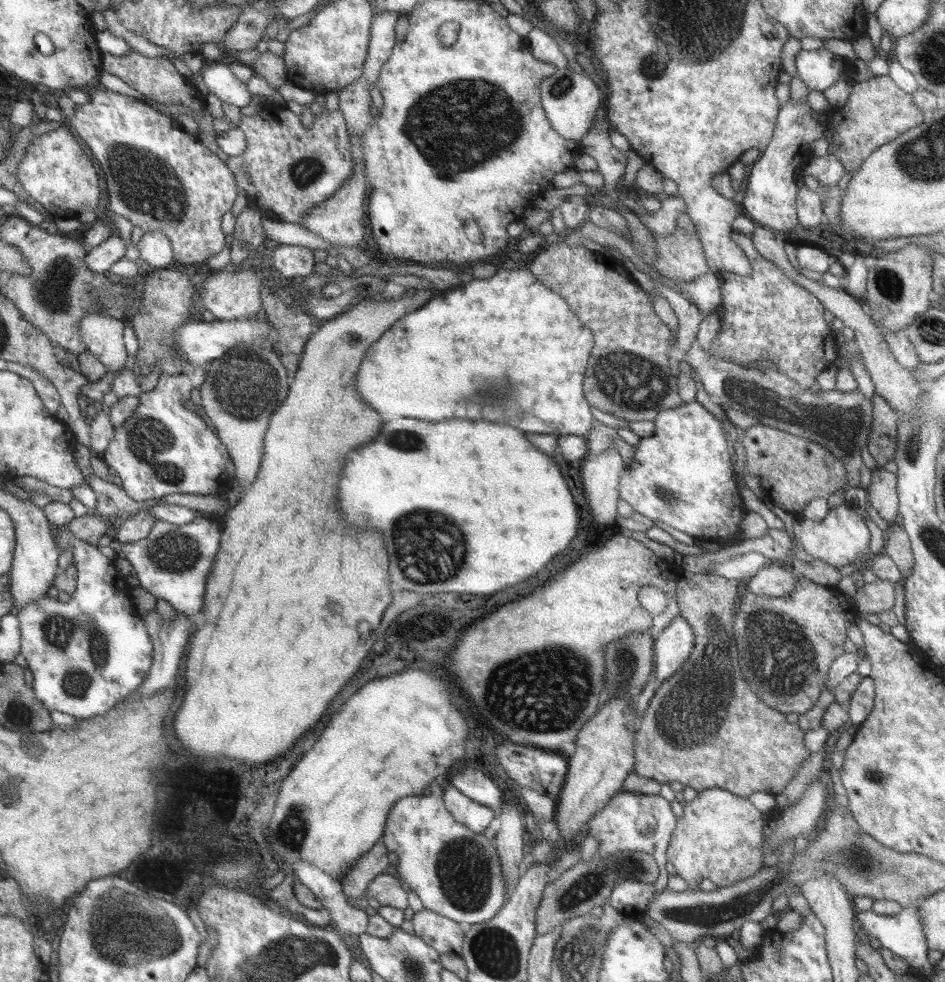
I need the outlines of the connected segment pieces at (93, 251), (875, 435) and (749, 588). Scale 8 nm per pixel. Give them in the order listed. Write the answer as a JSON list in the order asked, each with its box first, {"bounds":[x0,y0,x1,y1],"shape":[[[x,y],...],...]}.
[{"bounds":[85,234,126,274],"shape":[[[112,234],[102,244],[88,250],[85,263],[90,270],[102,274],[120,261],[124,254],[126,254],[124,241],[119,235]]]},{"bounds":[866,394,900,466],"shape":[[[874,394],[871,399],[873,425],[866,446],[878,466],[883,466],[894,459],[900,414],[881,396]]]},{"bounds":[743,565,799,597],"shape":[[[766,565],[753,577],[743,582],[743,593],[764,597],[788,596],[798,582],[799,572],[791,566]]]}]

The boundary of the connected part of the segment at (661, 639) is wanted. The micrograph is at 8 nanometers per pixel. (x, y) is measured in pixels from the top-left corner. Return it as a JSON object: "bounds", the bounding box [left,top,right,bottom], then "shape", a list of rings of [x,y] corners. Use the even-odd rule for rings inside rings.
{"bounds":[655,616,696,682],"shape":[[[677,616],[659,635],[655,642],[657,650],[657,682],[664,682],[673,676],[688,660],[696,644],[693,627],[684,616]]]}

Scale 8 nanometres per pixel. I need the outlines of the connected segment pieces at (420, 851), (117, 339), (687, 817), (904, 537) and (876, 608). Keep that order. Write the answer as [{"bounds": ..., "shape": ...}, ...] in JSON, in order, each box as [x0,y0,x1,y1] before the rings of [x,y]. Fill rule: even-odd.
[{"bounds":[381,782,508,925],"shape":[[[434,782],[426,796],[402,798],[390,810],[381,842],[388,848],[388,852],[395,852],[398,855],[396,868],[400,880],[414,890],[414,894],[419,896],[426,910],[459,924],[474,925],[497,917],[496,912],[507,900],[508,882],[505,882],[505,870],[498,850],[492,848],[491,840],[484,838],[482,833],[476,834],[470,831],[470,828],[456,822],[446,809],[441,783]]]},{"bounds":[78,313,128,371],"shape":[[[92,313],[78,323],[78,334],[85,343],[86,352],[92,352],[104,364],[106,370],[118,371],[128,358],[124,340],[124,324],[108,315]]]},{"bounds":[668,788,765,889],"shape":[[[720,788],[700,790],[694,801],[684,805],[684,816],[679,818],[677,829],[674,830],[672,841],[669,843],[668,858],[669,864],[675,868],[674,874],[686,880],[688,889],[698,888],[703,878],[708,878],[718,887],[730,886],[755,875],[765,865],[762,860],[765,818],[747,798]]]},{"bounds":[882,524,914,577],"shape":[[[899,524],[894,525],[892,532],[886,534],[882,552],[894,560],[905,577],[911,576],[914,553],[907,532]]]},{"bounds":[853,579,896,615],"shape":[[[879,579],[876,582],[865,583],[853,598],[858,612],[862,615],[879,614],[894,606],[896,593],[892,582]]]}]

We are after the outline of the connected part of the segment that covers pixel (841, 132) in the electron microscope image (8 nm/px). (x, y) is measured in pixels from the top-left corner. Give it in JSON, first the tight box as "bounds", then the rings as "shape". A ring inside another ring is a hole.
{"bounds":[821,75,928,174],"shape":[[[889,75],[872,77],[864,82],[854,81],[852,91],[844,106],[829,109],[821,118],[828,125],[832,133],[827,152],[835,156],[846,171],[853,174],[862,166],[865,160],[882,145],[898,140],[901,134],[915,126],[921,125],[928,118],[923,114],[921,108],[916,105],[913,95],[906,93],[893,81]]]}

